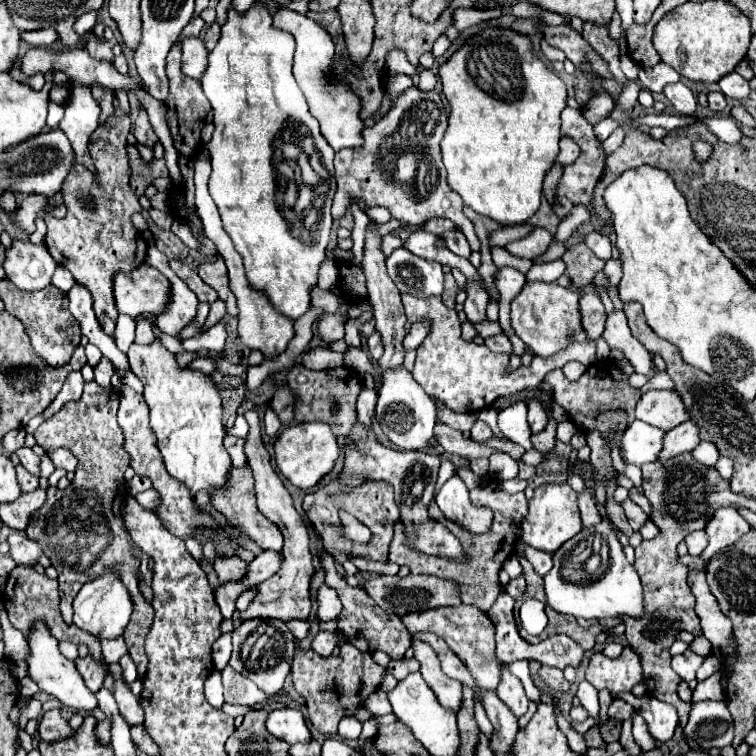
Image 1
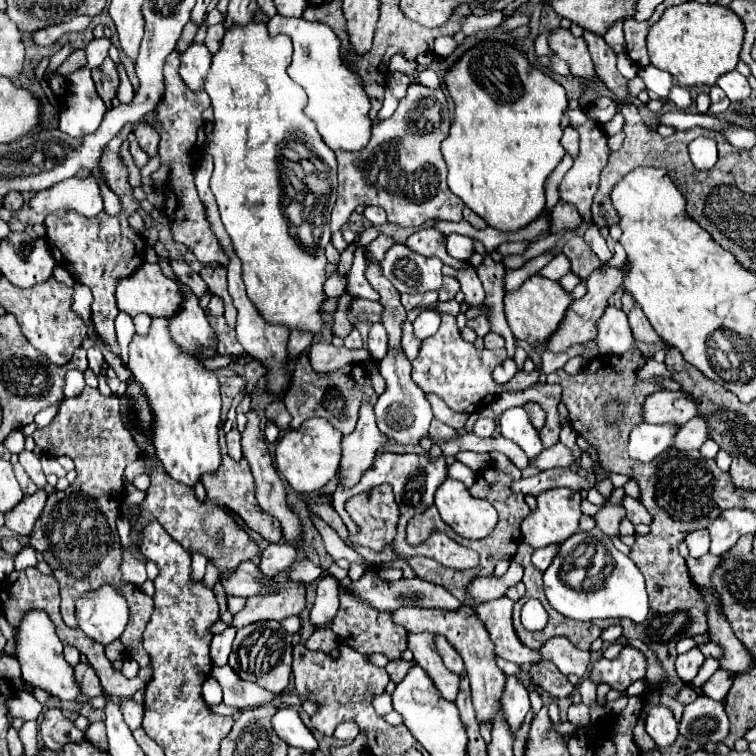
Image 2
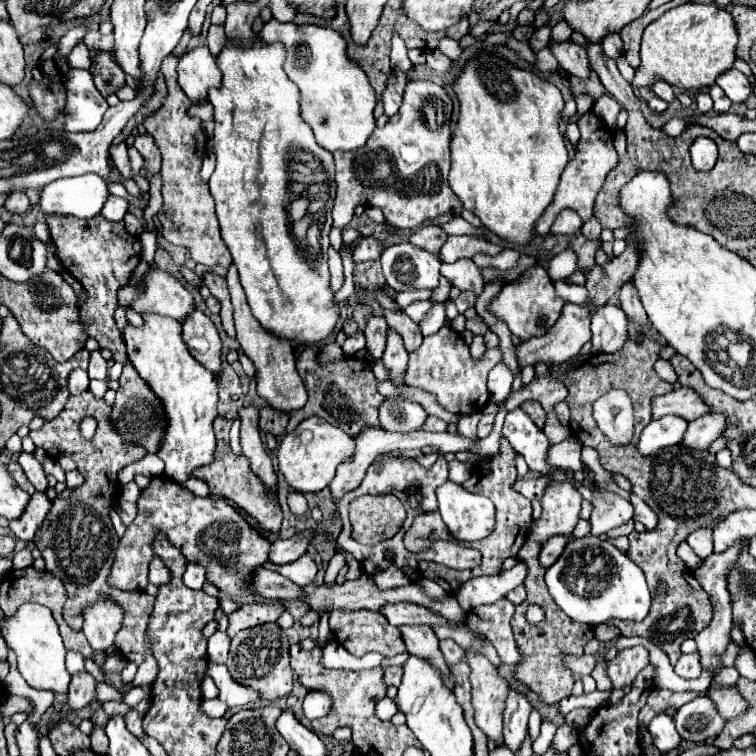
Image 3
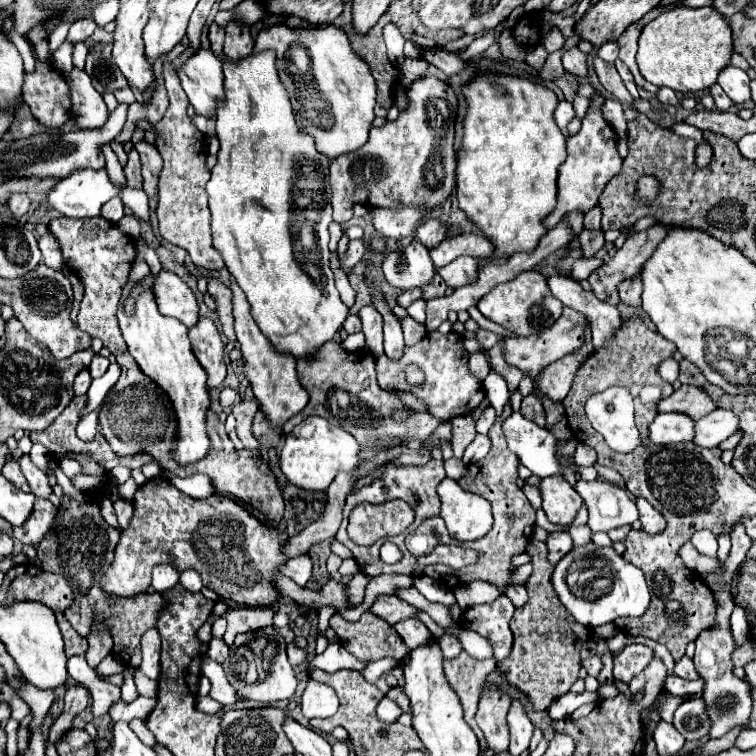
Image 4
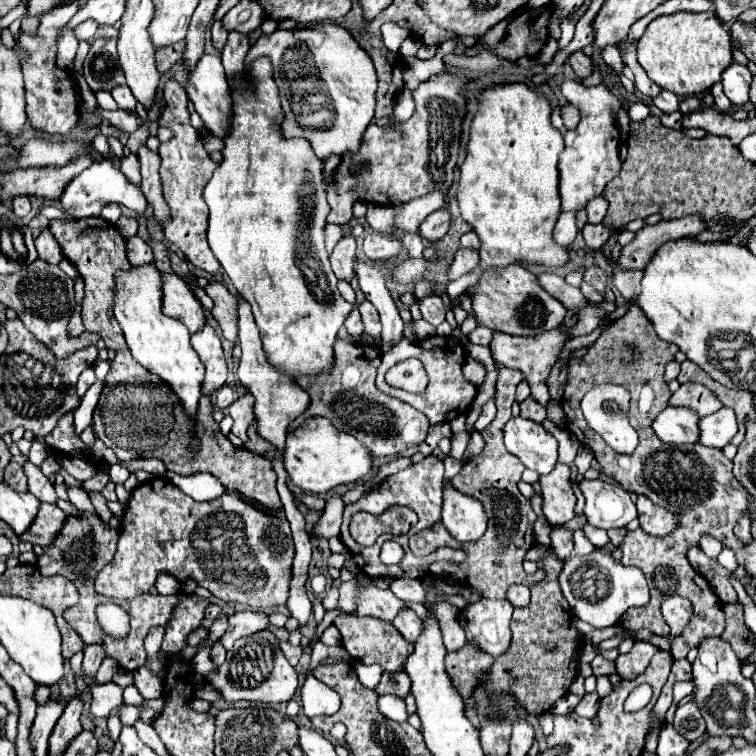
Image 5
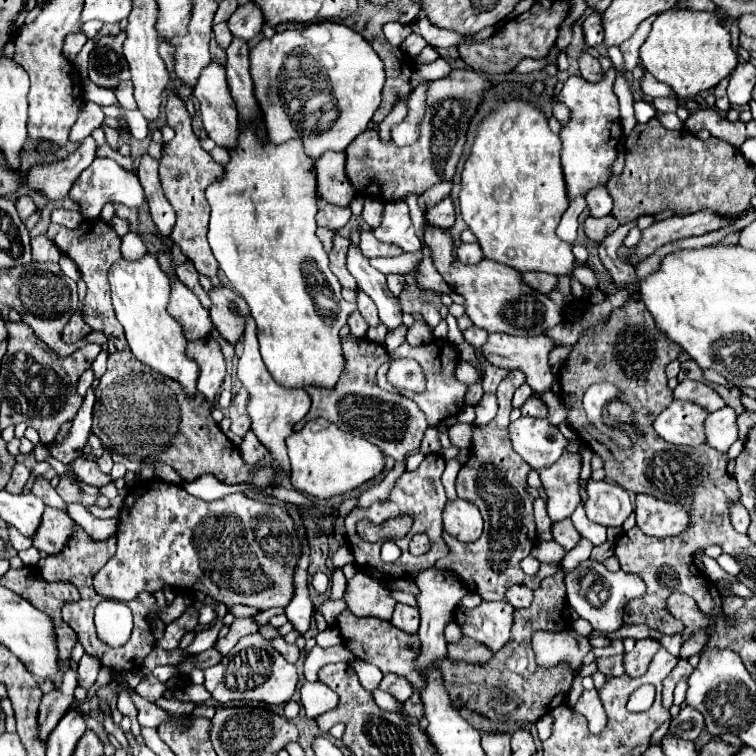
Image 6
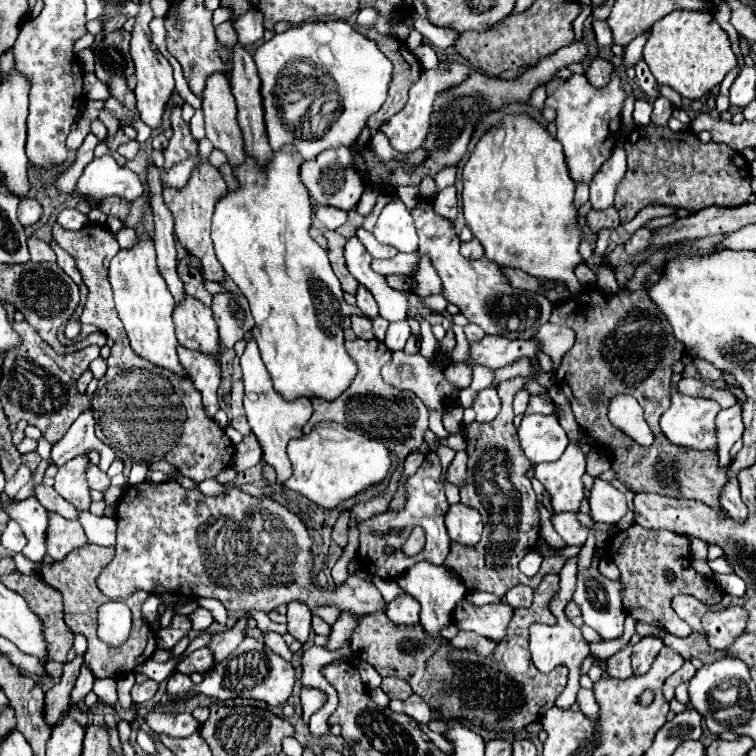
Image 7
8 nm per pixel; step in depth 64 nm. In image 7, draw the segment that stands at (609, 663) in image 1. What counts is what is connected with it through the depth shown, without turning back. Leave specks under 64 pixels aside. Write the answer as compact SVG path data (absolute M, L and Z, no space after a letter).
M646 636L638 644L634 644L634 652L632 652L634 674L648 672L648 668L652 666L652 662L658 656L662 646L664 646L664 642L660 638L656 638L656 636Z

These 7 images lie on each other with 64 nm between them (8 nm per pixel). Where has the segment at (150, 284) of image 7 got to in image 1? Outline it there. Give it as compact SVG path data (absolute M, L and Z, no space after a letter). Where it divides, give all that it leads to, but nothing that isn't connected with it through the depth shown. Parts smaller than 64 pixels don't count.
M156 338L148 346L132 344L128 350L130 370L144 384L144 400L150 408L150 428L158 440L158 450L172 478L184 482L192 492L220 488L228 480L230 460L222 444L222 398L210 374L180 366Z

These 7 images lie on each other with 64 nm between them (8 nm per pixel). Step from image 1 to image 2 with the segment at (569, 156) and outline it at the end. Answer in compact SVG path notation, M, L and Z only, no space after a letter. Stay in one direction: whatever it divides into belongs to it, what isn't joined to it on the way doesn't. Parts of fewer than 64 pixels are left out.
M566 128L564 130L564 136L562 136L562 144L564 144L564 150L572 156L578 154L578 132L574 128Z

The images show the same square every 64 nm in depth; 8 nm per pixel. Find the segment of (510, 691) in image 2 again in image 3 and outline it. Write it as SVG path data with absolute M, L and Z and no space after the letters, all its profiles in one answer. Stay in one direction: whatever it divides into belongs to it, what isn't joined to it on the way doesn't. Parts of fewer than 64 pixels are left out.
M510 690L506 698L506 710L504 710L504 740L512 752L516 752L522 746L528 734L530 710L532 706L526 700L526 696L518 694L516 690Z

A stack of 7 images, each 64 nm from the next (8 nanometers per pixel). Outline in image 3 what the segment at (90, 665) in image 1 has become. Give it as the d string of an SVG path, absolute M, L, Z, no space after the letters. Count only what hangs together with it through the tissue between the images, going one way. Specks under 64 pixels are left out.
M82 672L72 678L68 694L66 694L66 702L68 702L70 710L80 710L80 708L88 706L88 702L94 696L96 696L96 680L92 678L90 672Z

